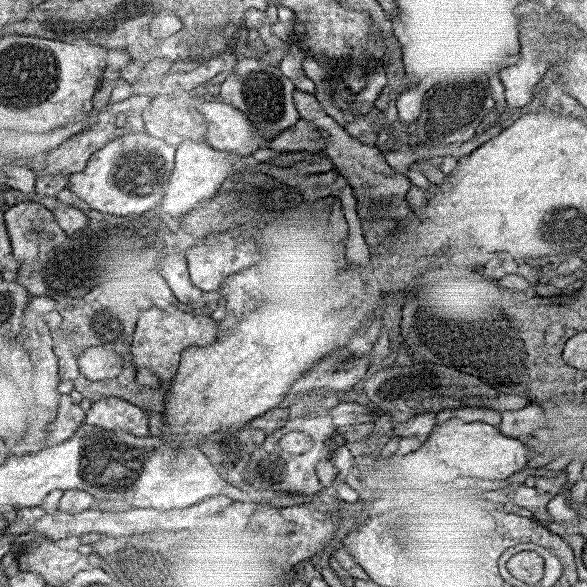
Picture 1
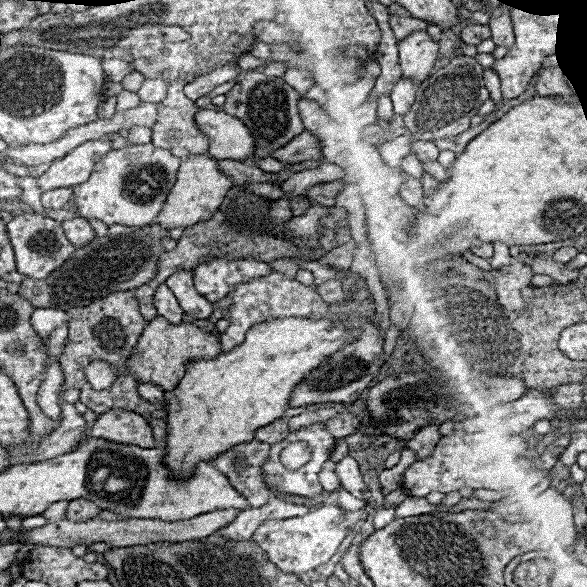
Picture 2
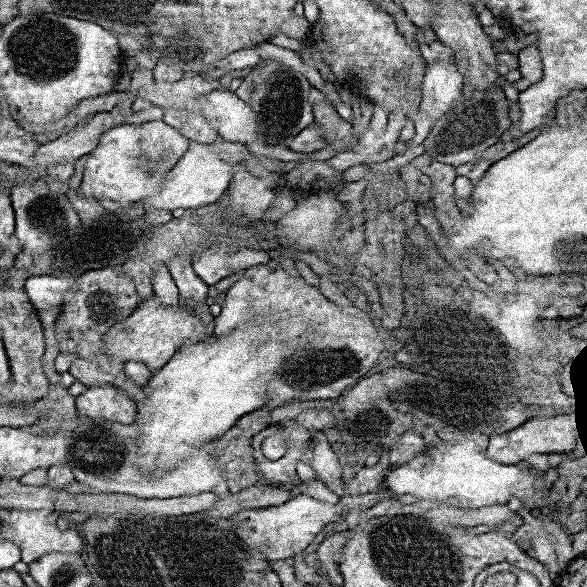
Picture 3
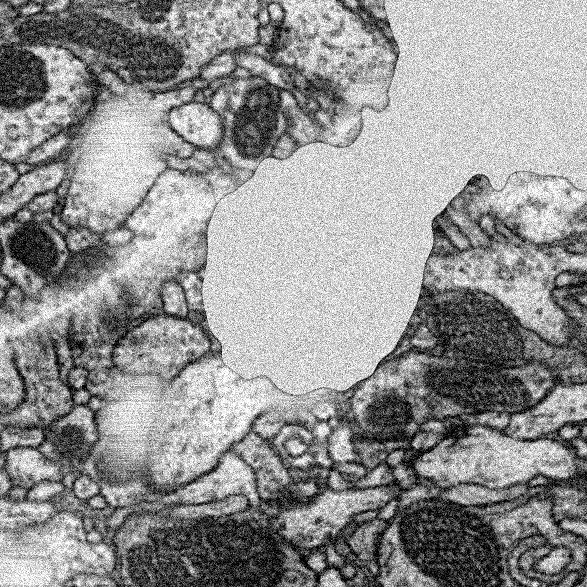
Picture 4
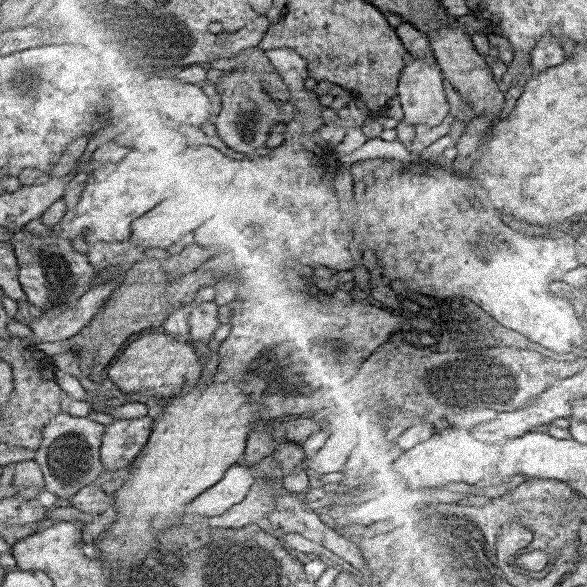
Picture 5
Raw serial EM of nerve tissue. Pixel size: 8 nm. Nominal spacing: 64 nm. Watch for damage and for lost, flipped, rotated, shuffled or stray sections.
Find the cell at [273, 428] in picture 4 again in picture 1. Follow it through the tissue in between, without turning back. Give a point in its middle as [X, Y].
[277, 418]

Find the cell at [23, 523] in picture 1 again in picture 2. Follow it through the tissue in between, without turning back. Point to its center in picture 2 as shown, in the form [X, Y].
[31, 523]

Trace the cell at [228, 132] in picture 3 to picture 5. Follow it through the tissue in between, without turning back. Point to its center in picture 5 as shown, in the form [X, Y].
[184, 102]

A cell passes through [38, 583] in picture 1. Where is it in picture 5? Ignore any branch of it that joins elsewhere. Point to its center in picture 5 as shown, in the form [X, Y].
[24, 586]

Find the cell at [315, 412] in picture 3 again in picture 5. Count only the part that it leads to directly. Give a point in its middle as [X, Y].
[298, 431]

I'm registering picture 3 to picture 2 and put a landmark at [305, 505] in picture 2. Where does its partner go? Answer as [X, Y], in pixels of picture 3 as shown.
[281, 495]

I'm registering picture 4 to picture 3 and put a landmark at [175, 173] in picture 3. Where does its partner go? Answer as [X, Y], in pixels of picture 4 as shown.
[157, 191]

